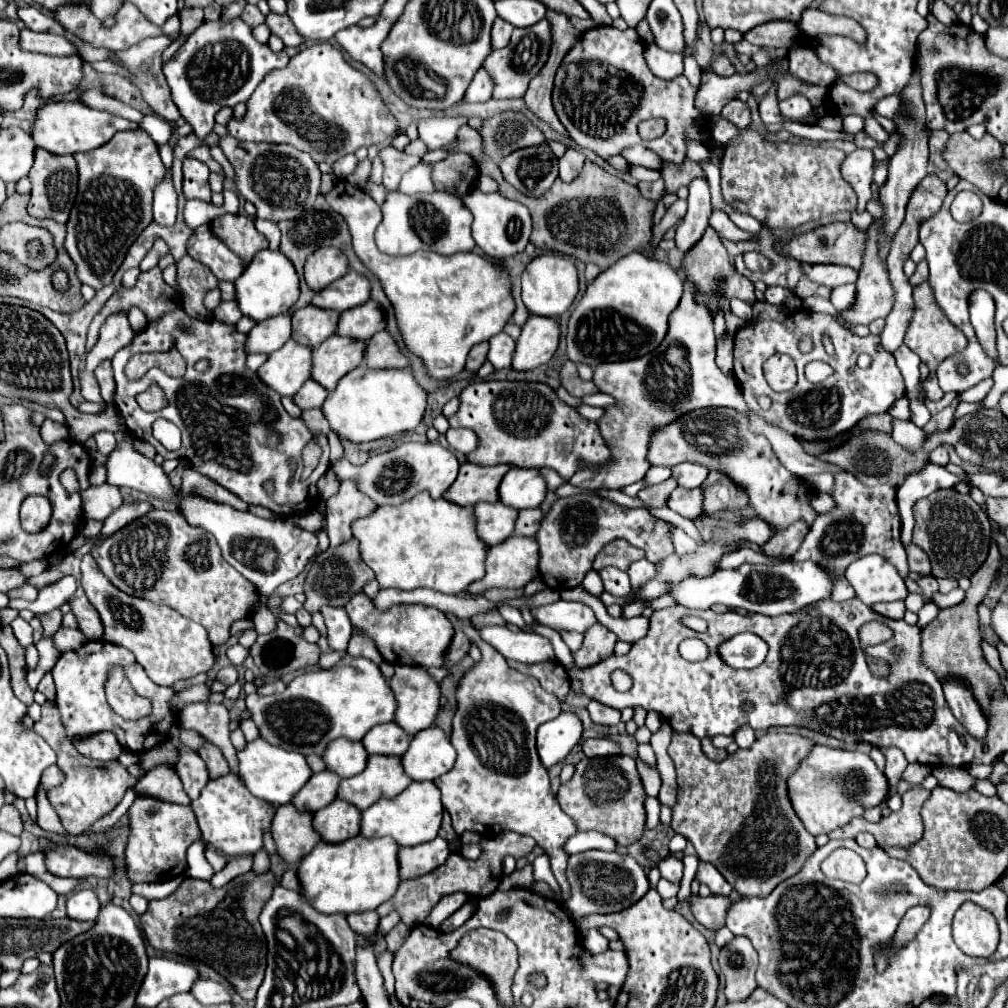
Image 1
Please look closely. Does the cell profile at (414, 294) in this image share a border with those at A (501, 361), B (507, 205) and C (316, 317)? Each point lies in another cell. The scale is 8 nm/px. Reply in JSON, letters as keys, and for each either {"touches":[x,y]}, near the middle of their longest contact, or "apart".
{"A":{"touches":[494,335]},"B":{"touches":[491,259]},"C":"apart"}

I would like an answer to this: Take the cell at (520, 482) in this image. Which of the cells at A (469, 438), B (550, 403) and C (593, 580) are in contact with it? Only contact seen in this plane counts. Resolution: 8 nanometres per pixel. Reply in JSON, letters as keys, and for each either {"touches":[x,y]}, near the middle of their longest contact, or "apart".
{"A":"apart","B":{"touches":[526,467]},"C":"apart"}

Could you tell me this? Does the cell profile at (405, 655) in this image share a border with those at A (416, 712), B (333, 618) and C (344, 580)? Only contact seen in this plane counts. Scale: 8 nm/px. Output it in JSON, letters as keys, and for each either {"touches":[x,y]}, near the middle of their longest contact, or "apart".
{"A":{"touches":[410,665]},"B":{"touches":[348,616]},"C":{"touches":[351,598]}}

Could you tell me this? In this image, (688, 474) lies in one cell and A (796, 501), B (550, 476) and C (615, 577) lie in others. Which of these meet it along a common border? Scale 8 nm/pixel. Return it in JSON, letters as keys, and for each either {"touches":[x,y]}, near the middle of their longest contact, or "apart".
{"A":{"touches":[692,461]},"B":"apart","C":"apart"}

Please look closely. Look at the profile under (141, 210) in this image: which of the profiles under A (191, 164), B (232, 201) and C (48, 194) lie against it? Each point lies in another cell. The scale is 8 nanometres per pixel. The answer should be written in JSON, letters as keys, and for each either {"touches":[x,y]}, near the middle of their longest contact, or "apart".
{"A":"apart","B":"apart","C":{"touches":[77,187]}}

